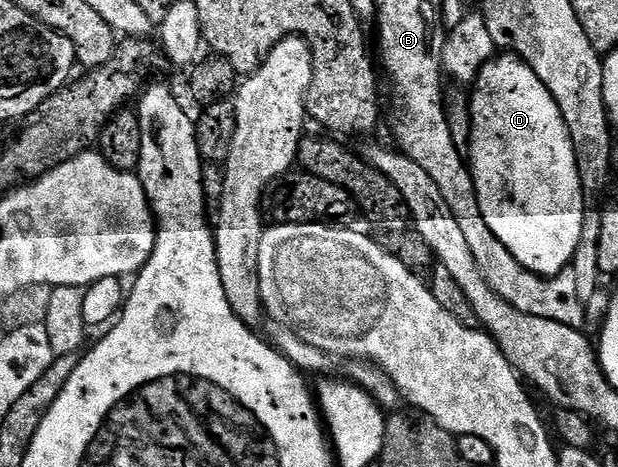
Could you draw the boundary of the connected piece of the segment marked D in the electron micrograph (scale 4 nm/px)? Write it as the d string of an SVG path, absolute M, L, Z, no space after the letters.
M501 53L483 65L483 69L477 75L476 83L471 87L471 98L469 99L469 112L473 122L473 132L467 152L467 162L473 172L475 189L477 190L477 200L479 209L483 213L483 221L487 221L487 229L495 233L495 237L500 243L510 251L518 261L529 271L534 271L542 277L552 277L561 274L573 262L573 254L579 245L579 237L583 233L583 217L585 216L585 198L583 189L579 181L579 169L577 168L577 154L571 141L571 133L563 121L563 113L559 113L559 105L555 105L555 97L535 77L535 69L531 69L517 55L512 53Z

